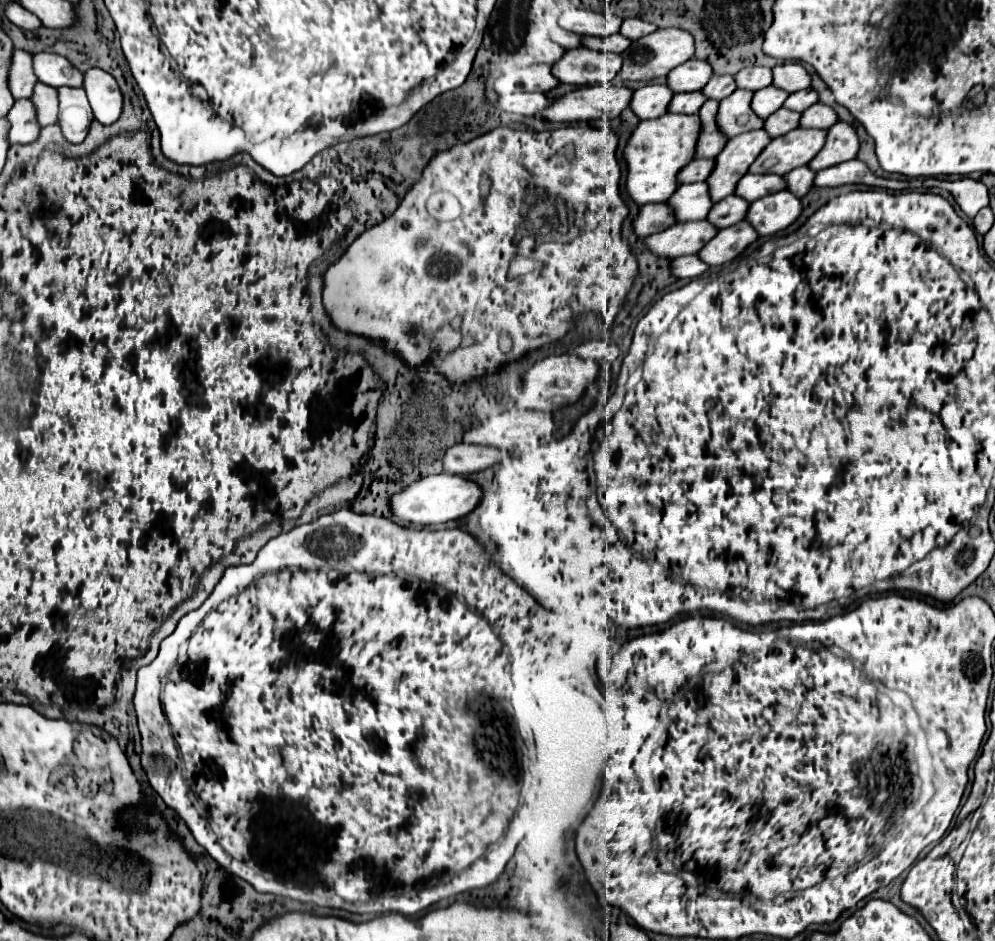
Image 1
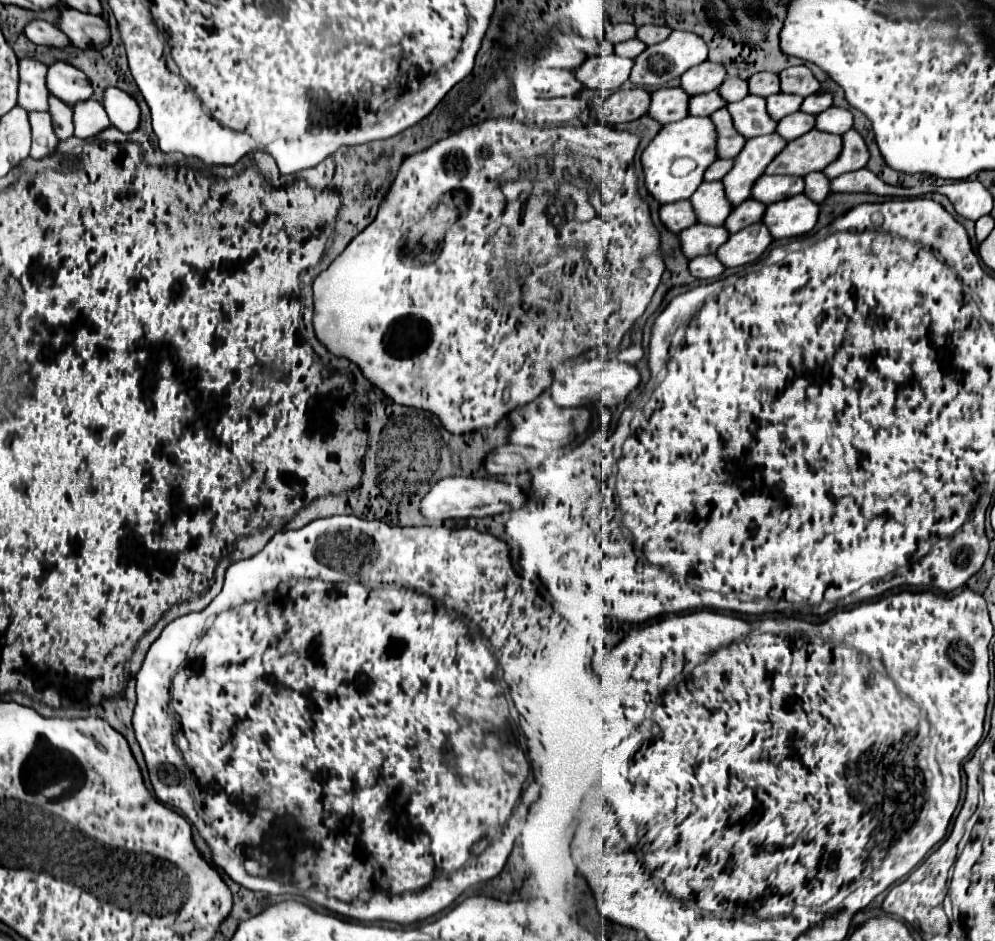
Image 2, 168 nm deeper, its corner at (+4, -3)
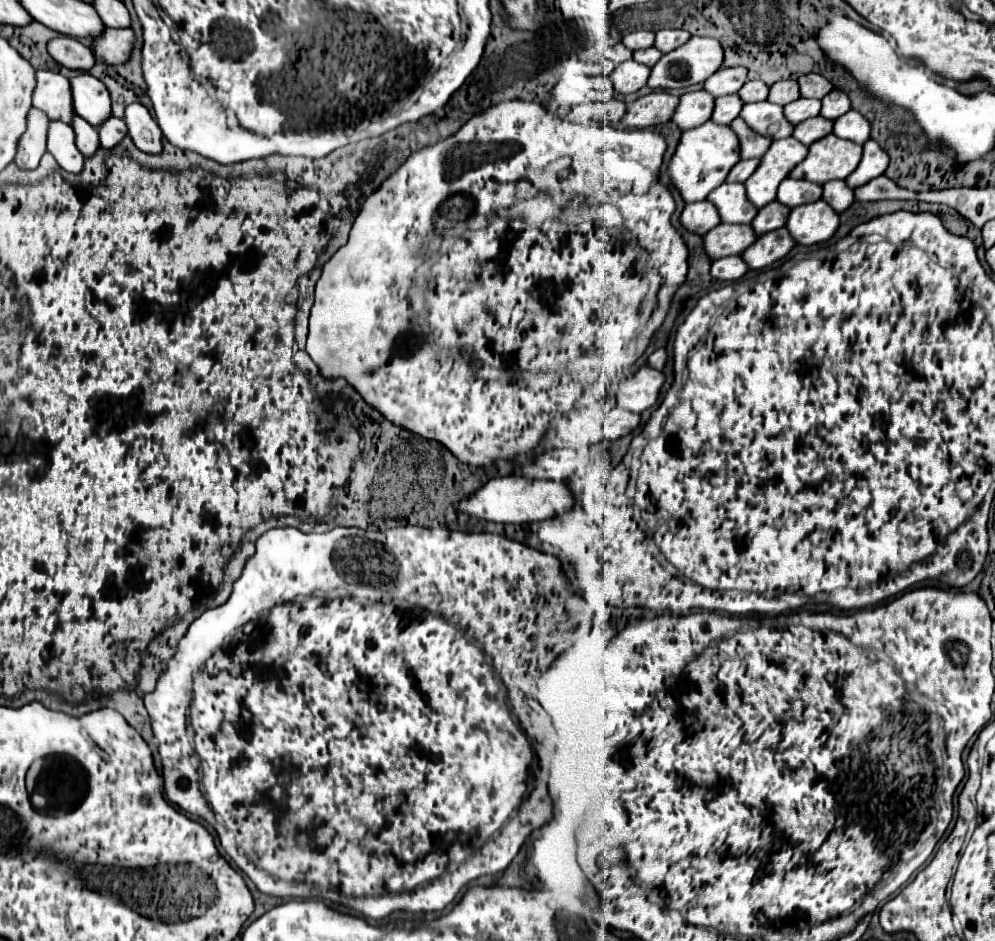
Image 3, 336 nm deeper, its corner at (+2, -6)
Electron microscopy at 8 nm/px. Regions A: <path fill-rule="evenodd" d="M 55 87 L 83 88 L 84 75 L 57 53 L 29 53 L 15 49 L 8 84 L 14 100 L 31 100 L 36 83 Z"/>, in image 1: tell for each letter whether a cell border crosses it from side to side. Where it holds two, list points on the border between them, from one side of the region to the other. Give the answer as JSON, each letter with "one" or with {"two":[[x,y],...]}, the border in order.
{"A":{"two":[[33,54],[32,68],[39,81]]}}

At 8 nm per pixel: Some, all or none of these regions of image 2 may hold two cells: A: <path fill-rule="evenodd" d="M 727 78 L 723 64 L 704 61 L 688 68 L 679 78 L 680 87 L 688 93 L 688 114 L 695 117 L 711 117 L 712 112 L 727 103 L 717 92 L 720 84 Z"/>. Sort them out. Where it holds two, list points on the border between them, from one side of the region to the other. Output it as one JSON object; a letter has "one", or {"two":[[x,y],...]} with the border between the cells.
{"A":{"two":[[716,91],[706,91],[689,97]]}}

